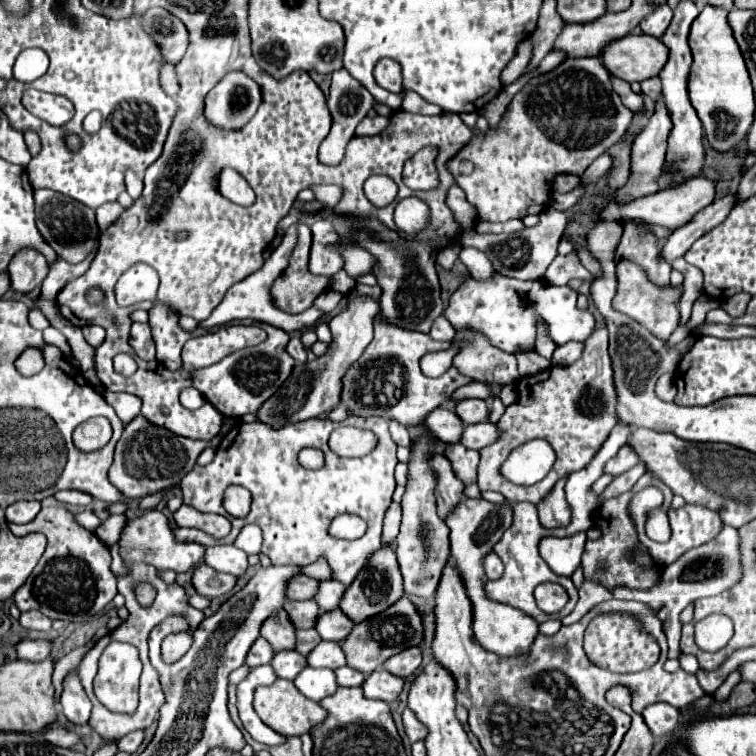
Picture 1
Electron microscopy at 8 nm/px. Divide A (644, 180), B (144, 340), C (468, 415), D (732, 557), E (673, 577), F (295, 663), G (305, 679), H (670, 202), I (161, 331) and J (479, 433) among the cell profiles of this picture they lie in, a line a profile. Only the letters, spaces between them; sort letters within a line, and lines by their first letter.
A
B
C
D E
F
G
H
I
J

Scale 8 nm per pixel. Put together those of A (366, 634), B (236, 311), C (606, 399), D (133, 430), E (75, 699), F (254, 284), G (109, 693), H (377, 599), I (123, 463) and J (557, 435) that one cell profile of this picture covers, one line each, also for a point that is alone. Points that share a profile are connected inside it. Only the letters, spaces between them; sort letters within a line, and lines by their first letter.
A
B F
C J
D I
E
G
H

